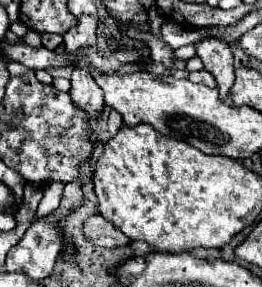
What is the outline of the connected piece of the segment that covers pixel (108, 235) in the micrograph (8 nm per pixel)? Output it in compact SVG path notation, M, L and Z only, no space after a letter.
M94 214L86 220L84 224L84 236L96 244L96 246L104 246L104 248L122 248L130 244L130 238L124 236L118 228L114 228L104 216Z

